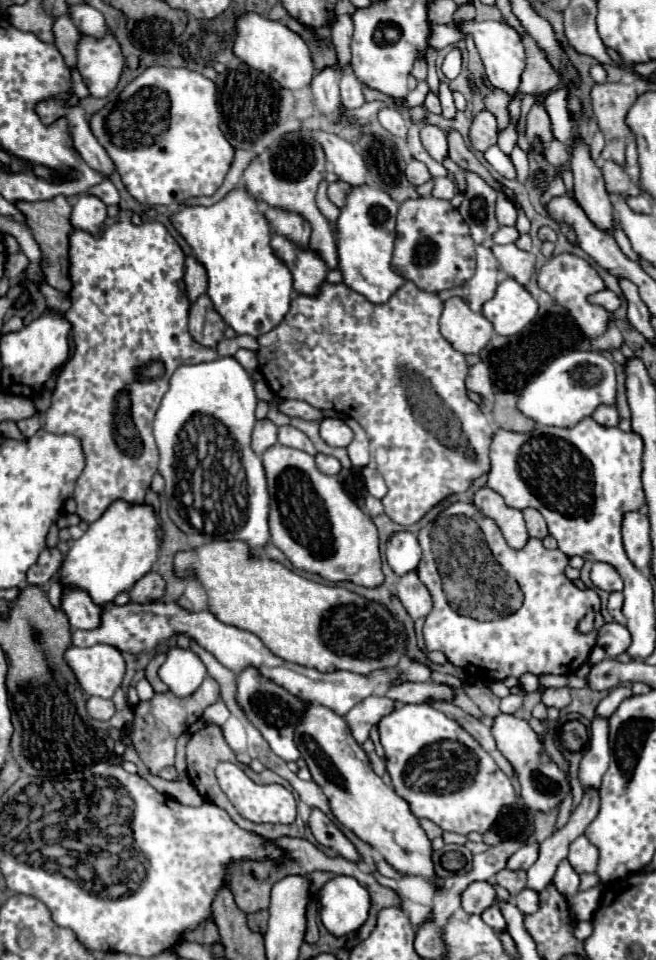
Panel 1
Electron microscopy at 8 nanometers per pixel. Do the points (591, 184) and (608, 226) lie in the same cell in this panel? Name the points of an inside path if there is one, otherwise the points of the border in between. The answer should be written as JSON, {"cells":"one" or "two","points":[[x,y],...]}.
{"cells":"one","points":[[594,206]]}

